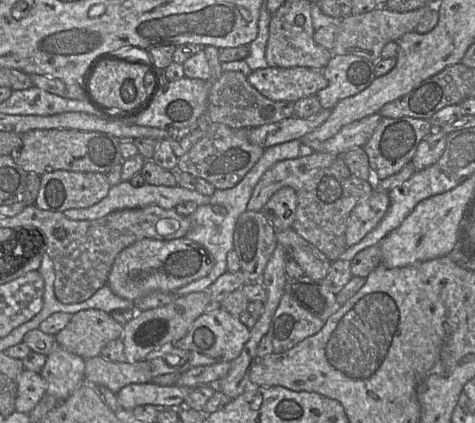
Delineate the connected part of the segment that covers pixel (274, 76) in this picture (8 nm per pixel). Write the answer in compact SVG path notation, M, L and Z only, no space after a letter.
M307 67L256 69L247 80L266 98L286 102L316 95L328 85L322 69Z

